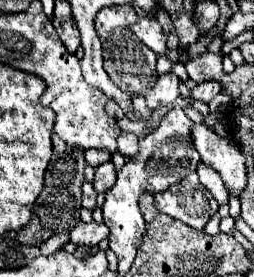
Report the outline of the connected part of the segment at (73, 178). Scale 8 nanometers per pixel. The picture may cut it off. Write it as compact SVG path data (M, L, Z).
M53 136L53 158L51 158L47 172L45 172L45 188L33 204L33 218L17 234L19 242L35 246L35 244L45 242L53 234L69 232L75 226L75 222L79 222L79 210L81 210L79 194L81 194L81 184L85 182L83 170L85 170L83 150L69 146L61 138Z

